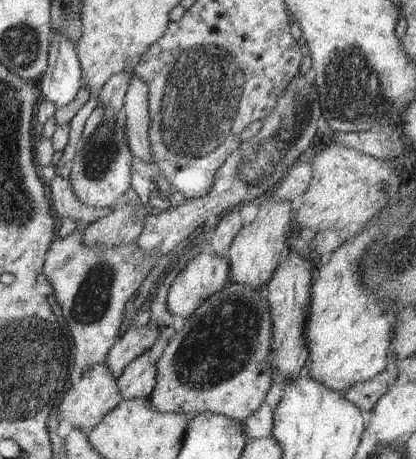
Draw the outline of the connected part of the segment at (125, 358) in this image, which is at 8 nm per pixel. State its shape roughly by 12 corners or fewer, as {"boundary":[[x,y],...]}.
{"boundary":[[159,324],[125,327],[108,352],[115,378],[149,351]]}

